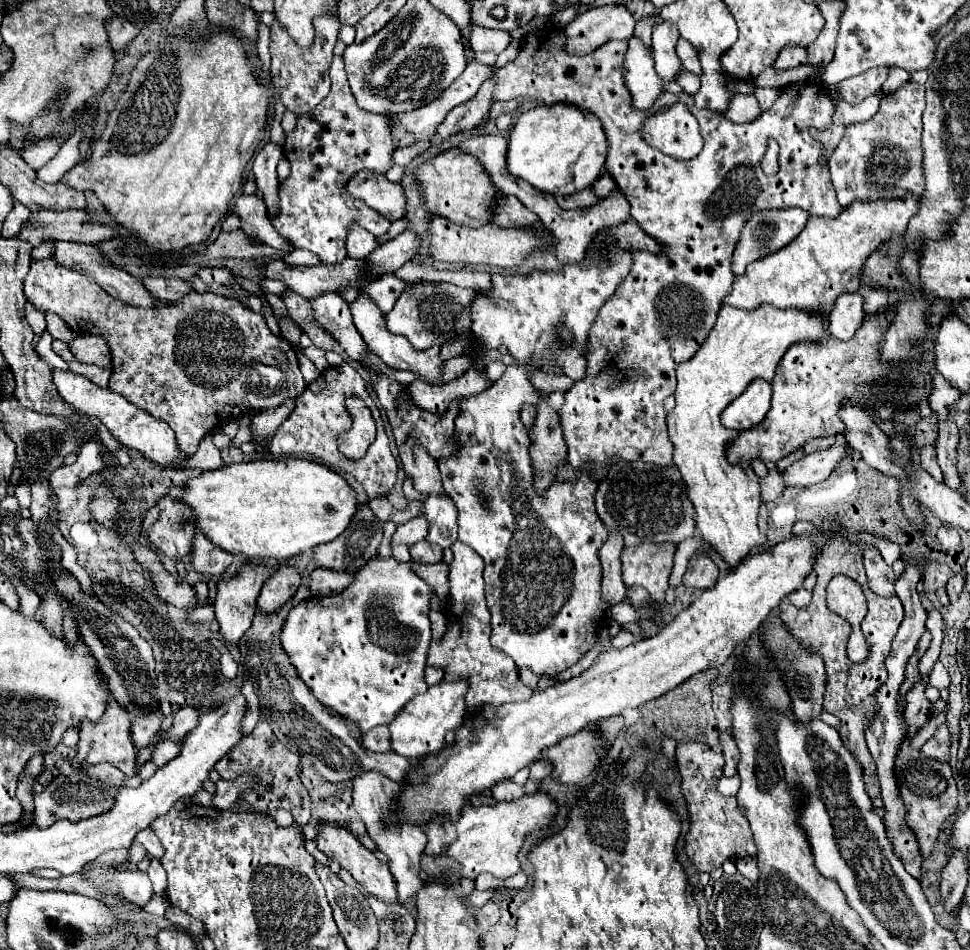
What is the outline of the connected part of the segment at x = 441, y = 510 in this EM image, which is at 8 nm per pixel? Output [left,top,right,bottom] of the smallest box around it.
[423,495,457,549]

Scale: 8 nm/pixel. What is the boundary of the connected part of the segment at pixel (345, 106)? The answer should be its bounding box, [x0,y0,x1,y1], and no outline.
[271,57,393,265]

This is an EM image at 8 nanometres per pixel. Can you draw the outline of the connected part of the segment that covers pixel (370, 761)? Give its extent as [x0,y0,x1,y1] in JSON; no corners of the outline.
[239,599,413,785]

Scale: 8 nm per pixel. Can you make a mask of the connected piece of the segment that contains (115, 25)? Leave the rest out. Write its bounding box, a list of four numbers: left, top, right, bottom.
[107,17,139,57]

